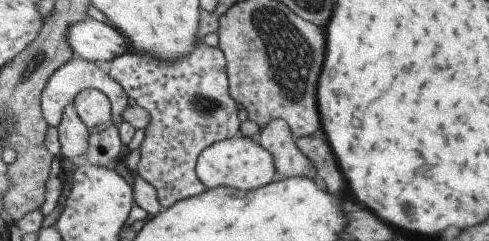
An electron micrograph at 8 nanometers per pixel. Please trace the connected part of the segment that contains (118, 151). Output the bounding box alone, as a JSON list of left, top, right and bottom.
[86,119,127,166]

